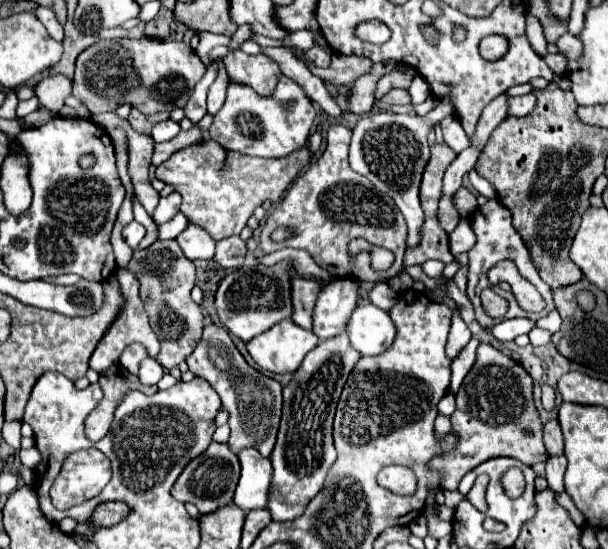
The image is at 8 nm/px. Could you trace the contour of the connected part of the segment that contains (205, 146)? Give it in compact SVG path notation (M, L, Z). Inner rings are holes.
M203 140L171 154L169 160L157 166L155 176L183 196L181 212L187 220L201 226L215 242L219 242L241 234L257 206L267 200L271 204L279 202L281 194L309 164L311 152L307 148L295 150L283 158L259 158L227 150L215 140Z

